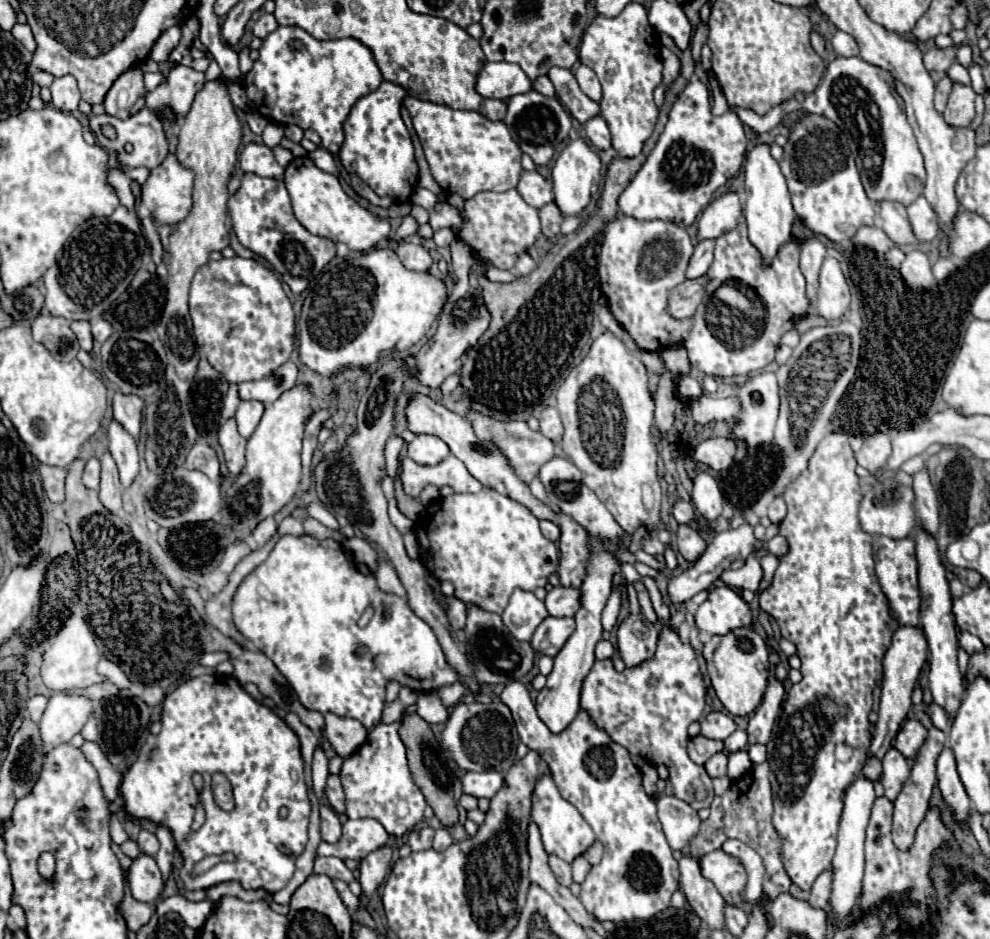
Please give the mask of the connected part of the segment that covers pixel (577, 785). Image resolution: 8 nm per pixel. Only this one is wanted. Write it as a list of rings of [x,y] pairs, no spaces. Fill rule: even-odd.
[[[510,682],[500,692],[500,700],[510,708],[512,718],[516,722],[520,740],[540,752],[544,762],[550,766],[552,778],[562,794],[570,804],[574,804],[580,814],[586,818],[586,822],[592,826],[596,838],[604,844],[604,858],[598,866],[592,866],[590,874],[586,876],[582,884],[580,900],[586,906],[588,912],[592,912],[598,920],[634,920],[634,918],[652,918],[654,914],[666,910],[670,906],[670,896],[678,890],[678,862],[672,856],[672,850],[666,842],[666,836],[662,832],[662,824],[656,816],[656,802],[642,790],[642,776],[640,770],[632,764],[630,752],[624,746],[618,746],[610,740],[610,736],[600,730],[592,718],[580,710],[580,714],[574,718],[574,722],[560,734],[552,734],[538,718],[534,702],[522,682]]]

